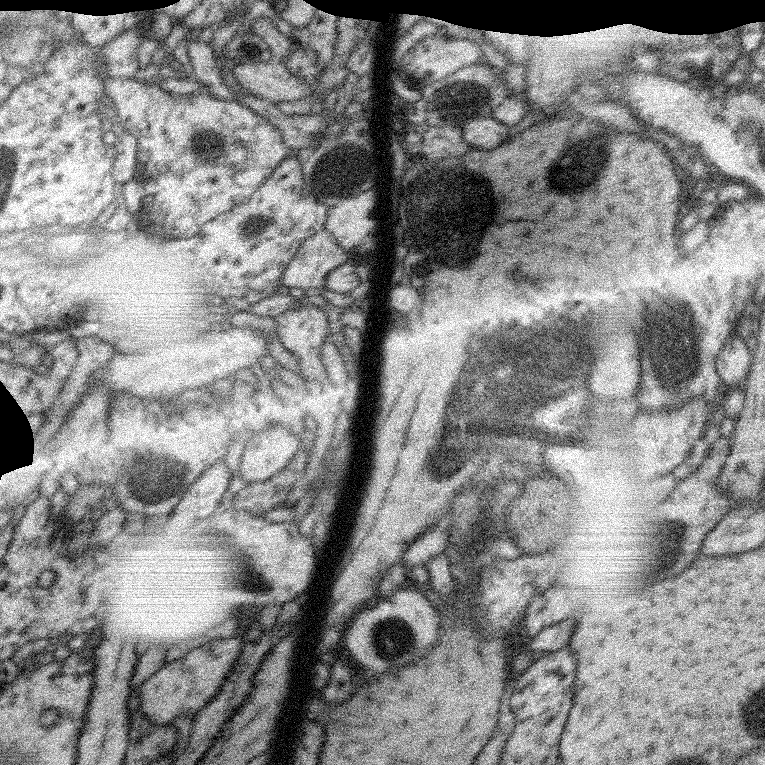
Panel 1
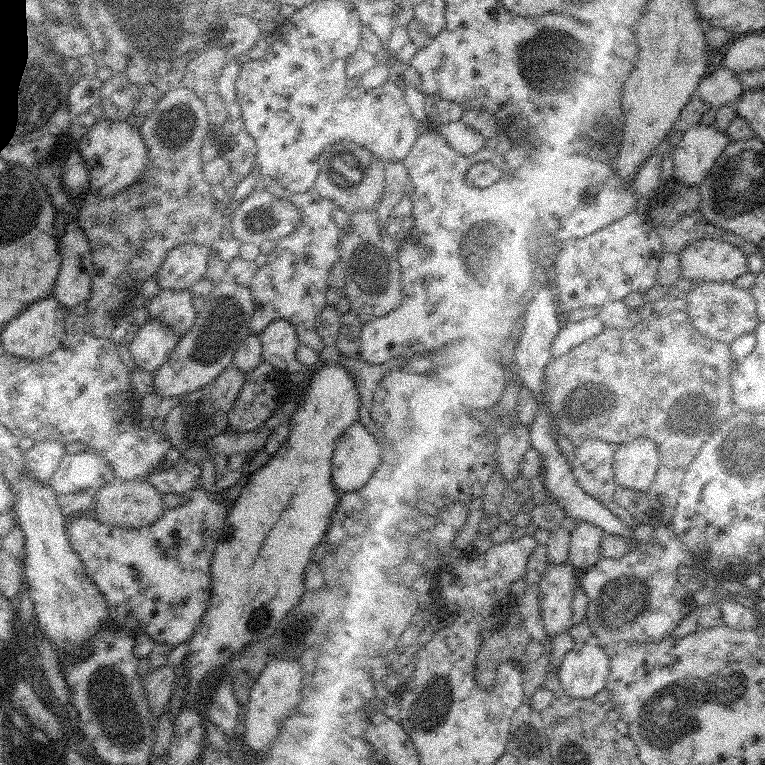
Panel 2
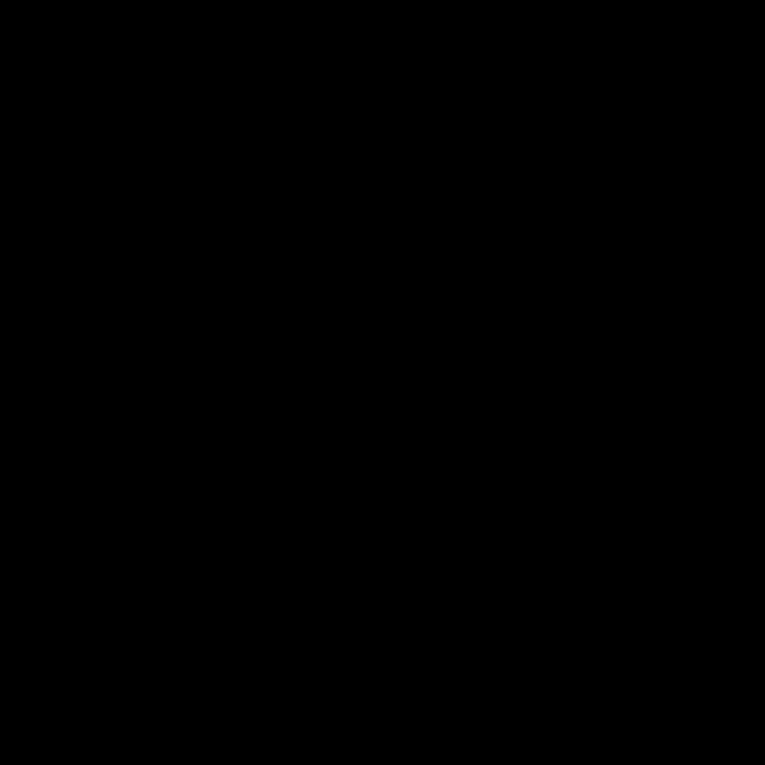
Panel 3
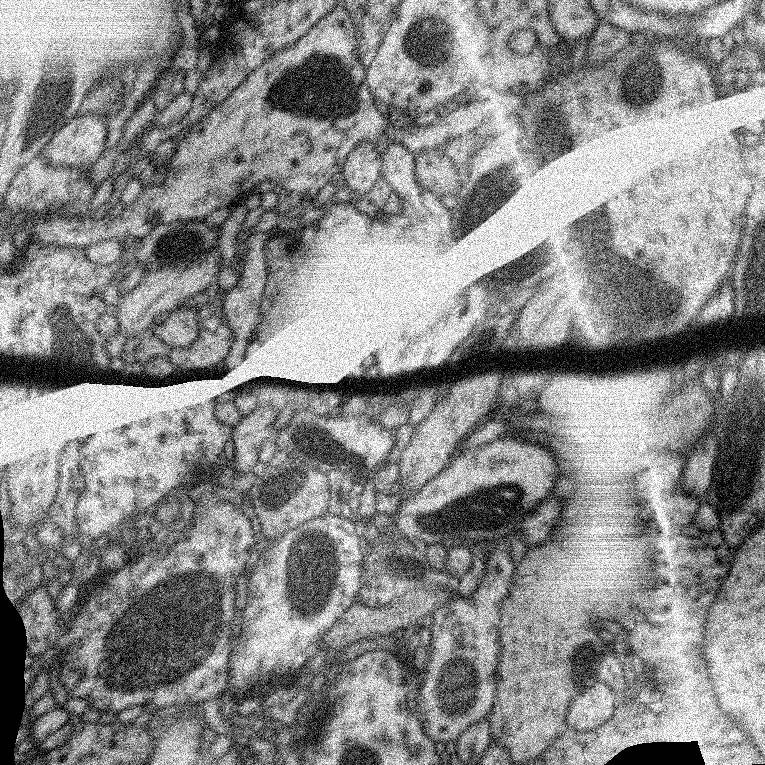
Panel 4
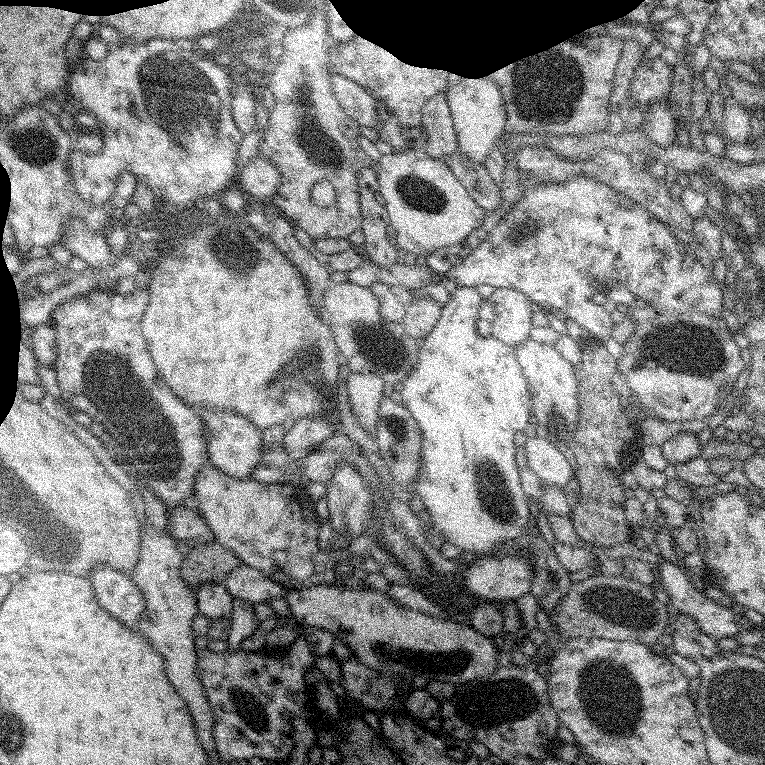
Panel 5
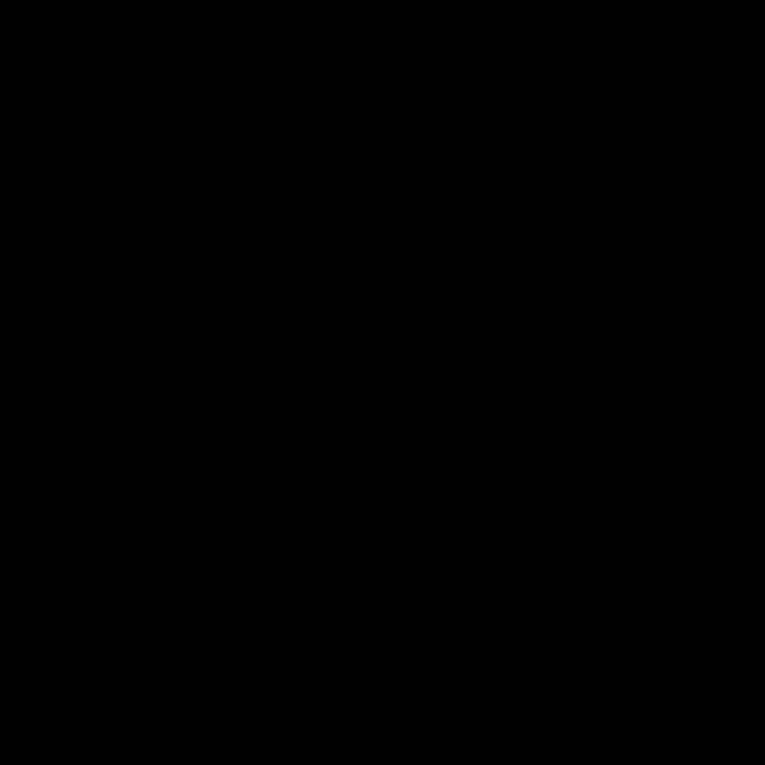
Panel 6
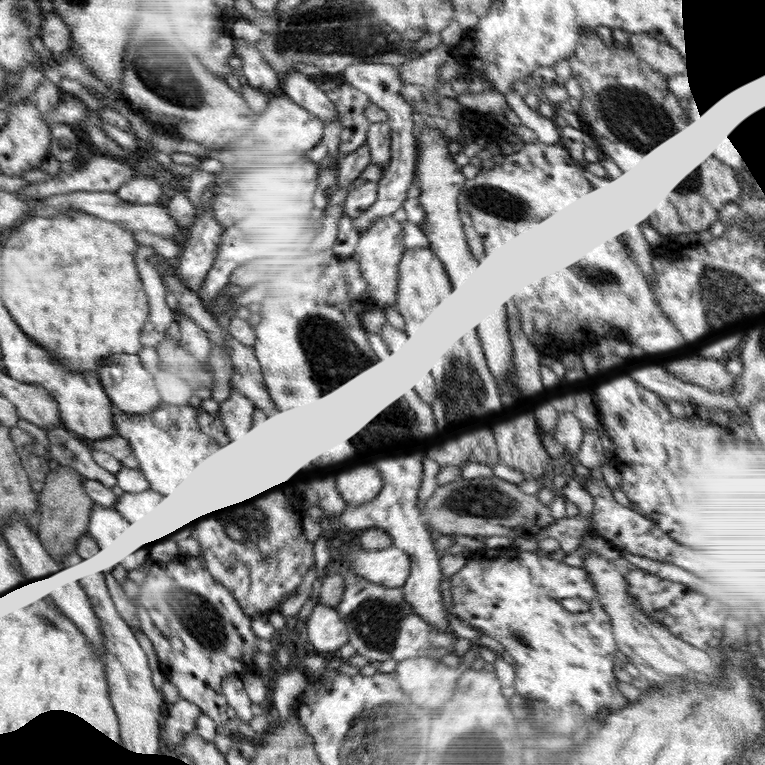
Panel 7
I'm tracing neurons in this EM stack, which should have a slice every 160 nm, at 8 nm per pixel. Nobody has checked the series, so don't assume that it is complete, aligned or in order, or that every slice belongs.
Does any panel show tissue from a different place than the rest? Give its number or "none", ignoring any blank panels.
2

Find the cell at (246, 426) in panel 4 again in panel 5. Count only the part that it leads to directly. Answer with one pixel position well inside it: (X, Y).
(717, 622)

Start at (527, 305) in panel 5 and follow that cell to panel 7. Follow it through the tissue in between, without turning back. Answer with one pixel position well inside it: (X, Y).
(380, 250)

